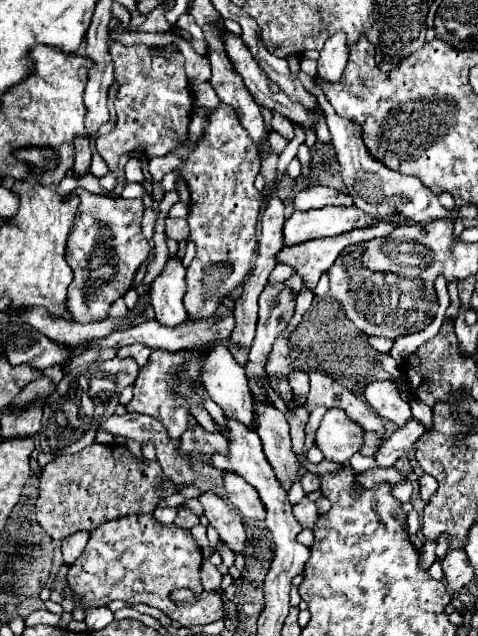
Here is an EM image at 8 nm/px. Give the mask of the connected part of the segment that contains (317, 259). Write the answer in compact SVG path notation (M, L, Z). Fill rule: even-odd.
M377 221L377 225L371 225L369 229L353 229L337 237L323 237L323 239L305 241L301 245L283 247L277 259L281 263L295 267L297 273L303 277L303 283L313 289L321 273L325 273L325 269L329 269L335 263L335 259L347 245L369 241L375 237L387 237L397 227L399 225L389 225L387 221Z

